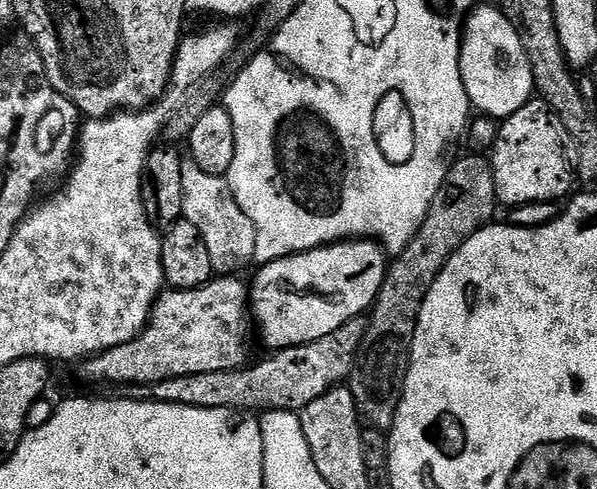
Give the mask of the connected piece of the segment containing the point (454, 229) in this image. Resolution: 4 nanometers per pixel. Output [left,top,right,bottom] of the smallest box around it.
[347,155,499,429]

